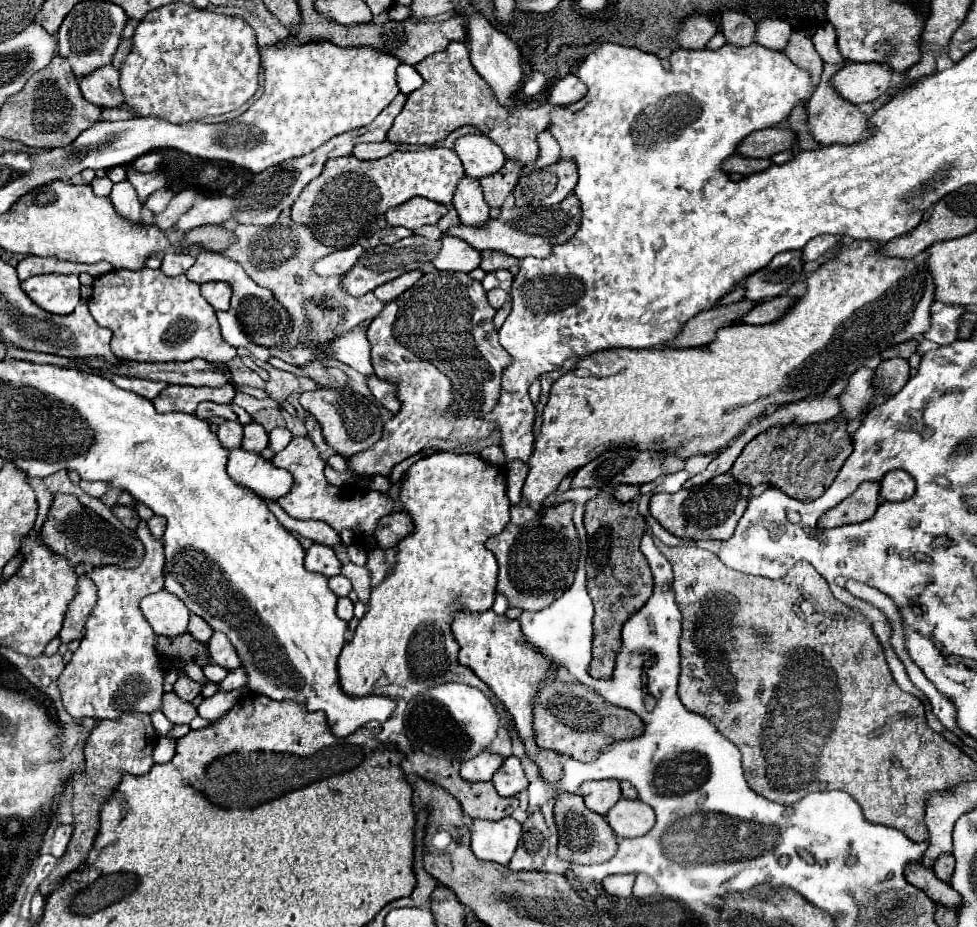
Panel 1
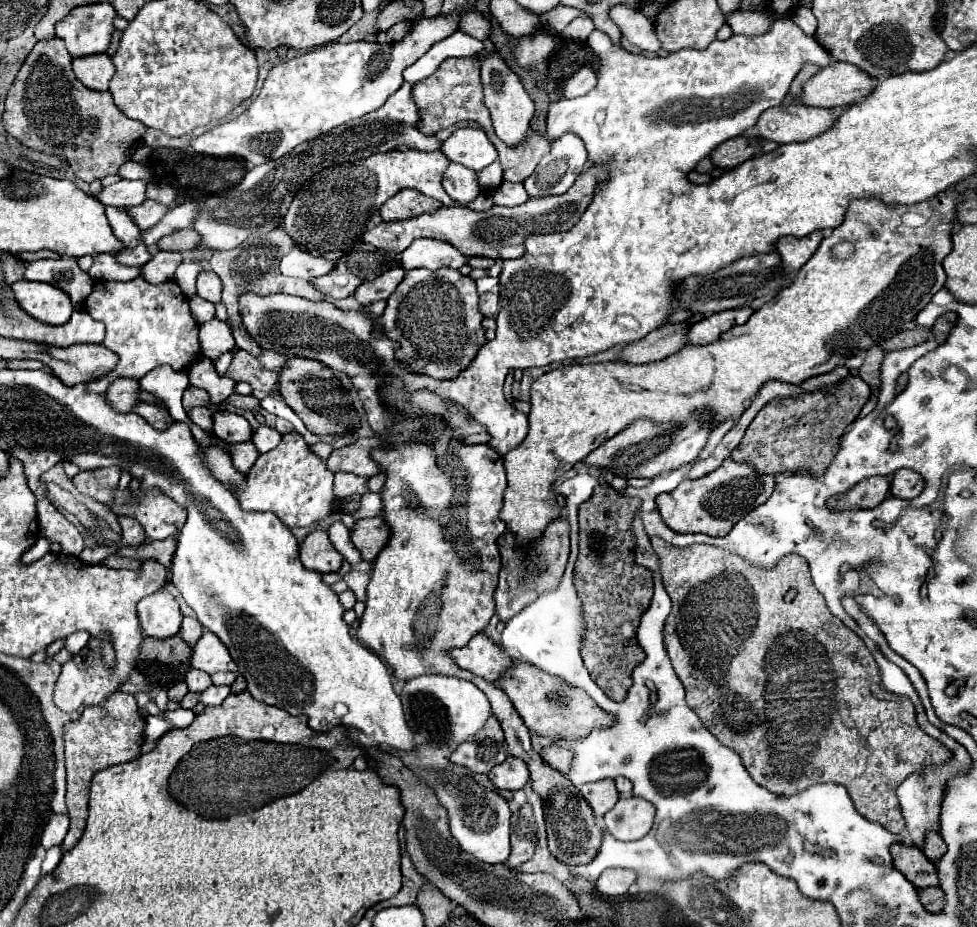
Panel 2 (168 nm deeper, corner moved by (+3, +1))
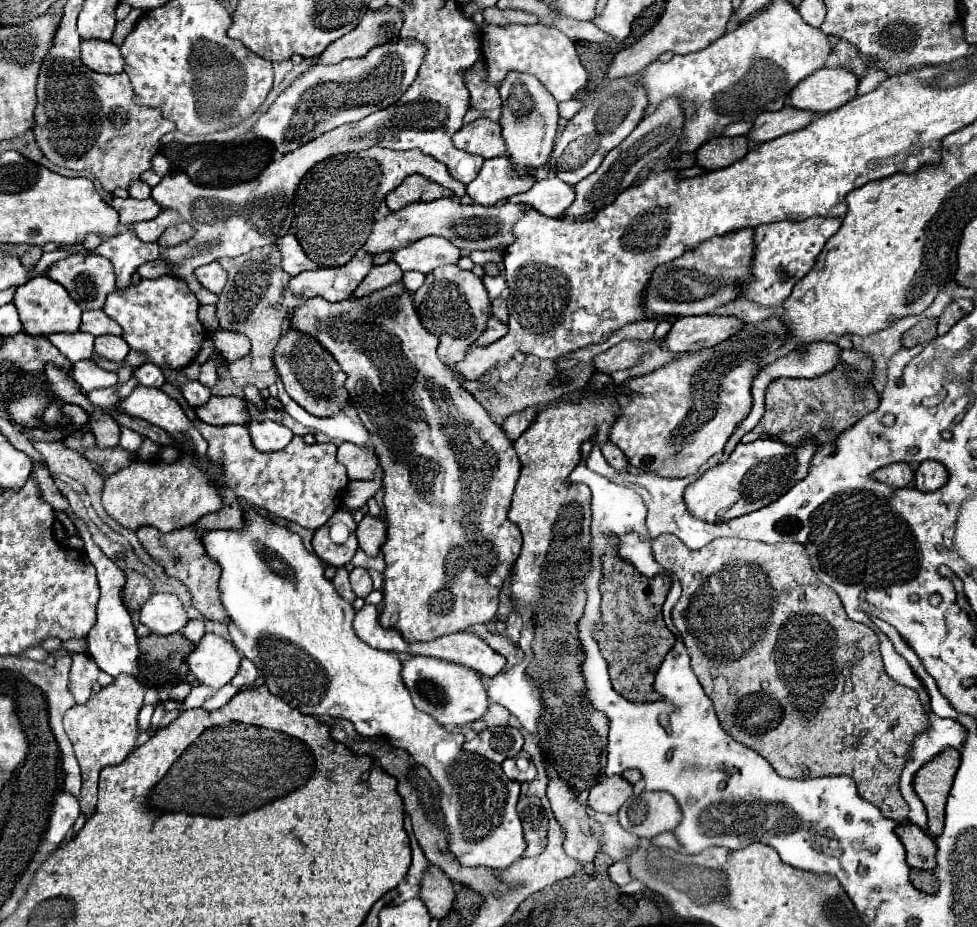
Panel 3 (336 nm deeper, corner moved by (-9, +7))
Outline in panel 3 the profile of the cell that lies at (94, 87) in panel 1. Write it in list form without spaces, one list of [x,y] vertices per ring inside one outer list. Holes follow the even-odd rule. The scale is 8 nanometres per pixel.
[[[82,39],[80,41],[80,59],[86,67],[98,73],[122,73],[124,59],[120,49],[112,41],[102,39]]]

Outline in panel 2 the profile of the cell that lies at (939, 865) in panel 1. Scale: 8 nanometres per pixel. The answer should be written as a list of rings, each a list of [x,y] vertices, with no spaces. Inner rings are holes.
[[[928,833],[928,839],[926,839],[922,851],[932,863],[938,863],[942,859],[942,855],[946,853],[946,843],[942,841],[942,837],[938,833]]]

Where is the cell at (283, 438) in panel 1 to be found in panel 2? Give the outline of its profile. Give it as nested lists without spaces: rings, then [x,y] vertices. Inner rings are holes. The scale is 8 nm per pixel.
[[[260,425],[252,435],[252,443],[256,445],[260,453],[268,453],[270,449],[274,449],[280,443],[280,439],[282,435],[274,427],[268,427],[268,425]]]

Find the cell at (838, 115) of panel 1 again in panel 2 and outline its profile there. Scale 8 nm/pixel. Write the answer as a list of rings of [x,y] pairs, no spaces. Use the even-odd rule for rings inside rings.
[[[798,103],[778,105],[760,115],[756,123],[756,133],[760,129],[760,137],[768,141],[784,143],[802,143],[810,137],[816,137],[828,131],[834,121],[840,117],[842,109],[838,107],[806,107]]]

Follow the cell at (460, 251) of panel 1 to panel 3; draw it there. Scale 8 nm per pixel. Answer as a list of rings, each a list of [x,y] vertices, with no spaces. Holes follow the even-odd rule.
[[[424,237],[392,251],[392,261],[402,271],[420,271],[424,275],[440,265],[456,263],[460,257],[462,251],[444,237]]]

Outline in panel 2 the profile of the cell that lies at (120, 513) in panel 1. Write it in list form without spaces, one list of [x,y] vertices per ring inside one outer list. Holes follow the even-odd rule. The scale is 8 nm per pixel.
[[[118,517],[118,523],[122,527],[122,541],[124,545],[140,545],[144,541],[144,529],[134,517]]]

